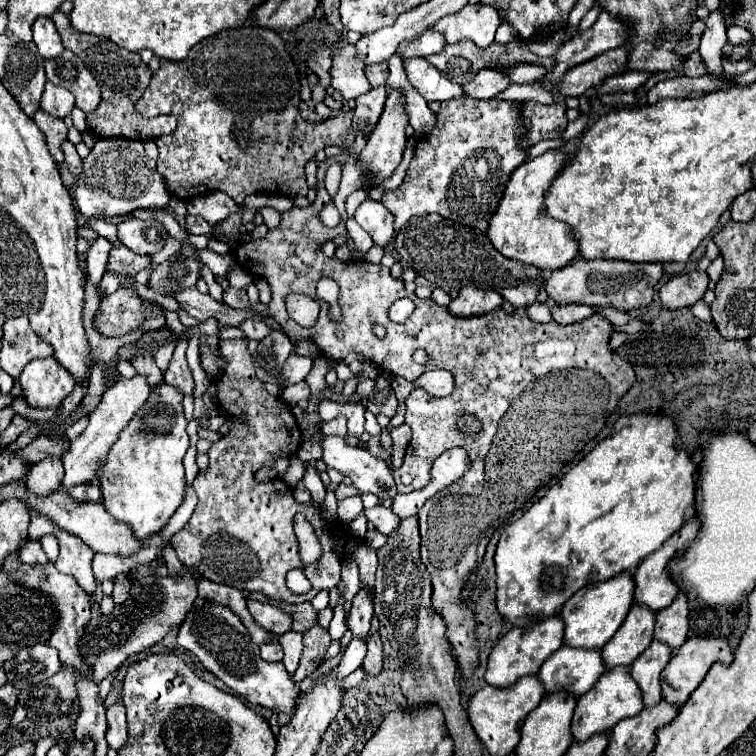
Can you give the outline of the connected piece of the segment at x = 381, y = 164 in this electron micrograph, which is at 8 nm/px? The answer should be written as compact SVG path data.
M388 91L380 121L360 153L360 163L374 173L374 185L390 177L402 161L402 153L406 147L406 127L408 115L404 113L404 101L400 101L400 93Z

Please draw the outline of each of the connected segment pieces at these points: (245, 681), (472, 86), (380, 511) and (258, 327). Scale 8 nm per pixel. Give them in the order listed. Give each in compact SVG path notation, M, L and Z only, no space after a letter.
M196 601L196 607L190 611L194 619L184 619L178 629L178 645L194 653L198 661L214 673L220 681L226 683L232 691L248 699L252 705L262 705L272 711L292 711L298 687L286 673L284 665L268 663L260 657L258 645L252 641L242 619L226 605L212 601Z
M482 69L480 73L476 73L474 81L470 81L468 85L462 85L462 89L464 89L466 97L492 99L496 93L506 89L508 83L510 83L508 77L504 77L496 69Z
M378 505L378 507L374 507L374 509L366 509L364 513L366 513L368 521L374 523L374 527L376 527L380 533L384 533L384 535L390 535L390 533L398 527L398 523L400 523L400 519L398 519L390 509L386 509L386 507L382 507L382 505Z
M254 315L254 317L248 319L248 321L242 321L238 327L244 331L244 335L246 335L248 341L250 341L250 339L260 341L260 339L264 339L264 337L272 331L272 329L262 321L260 315Z

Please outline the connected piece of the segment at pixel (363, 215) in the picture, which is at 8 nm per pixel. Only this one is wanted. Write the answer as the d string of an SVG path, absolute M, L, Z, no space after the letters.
M366 199L358 209L356 209L356 221L360 227L372 237L372 241L380 247L386 247L390 239L394 237L394 227L392 227L392 213L378 201Z

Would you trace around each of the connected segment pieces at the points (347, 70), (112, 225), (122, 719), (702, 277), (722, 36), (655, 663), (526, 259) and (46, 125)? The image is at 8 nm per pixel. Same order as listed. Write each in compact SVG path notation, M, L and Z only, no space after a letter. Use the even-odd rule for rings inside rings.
M342 47L332 59L332 87L342 93L346 101L370 91L370 81L364 75L364 63L354 59L352 47Z
M88 221L88 227L92 227L98 235L108 237L108 241L112 245L116 245L118 237L116 237L116 221Z
M114 703L112 707L108 707L106 711L108 717L108 733L106 733L106 741L112 749L120 749L126 743L126 713L122 703Z
M705 271L679 274L660 287L660 301L666 309L684 309L698 303L708 289L708 275Z
M712 11L710 17L706 19L706 29L702 33L700 41L700 55L706 63L708 73L718 73L722 69L720 57L722 57L722 47L726 45L726 23L720 11Z
M652 641L652 645L630 665L630 675L638 683L642 691L644 707L652 709L652 705L660 703L660 671L670 661L672 651L660 643Z
M548 151L528 163L522 163L510 177L504 197L490 219L488 239L492 241L494 249L500 251L504 257L520 261L526 265L533 265L544 271L554 271L568 265L576 255L578 247L570 233L570 227L562 221L554 221L544 213L544 193L564 167L566 157L560 151Z
M38 109L38 111L34 113L34 121L36 121L38 127L42 129L42 133L46 135L46 145L48 145L48 149L50 149L50 155L52 155L58 163L62 163L62 161L64 161L64 153L62 153L62 149L60 149L60 143L66 139L66 133L68 133L64 121L58 119L58 117L50 117L50 113L44 113L42 109Z

